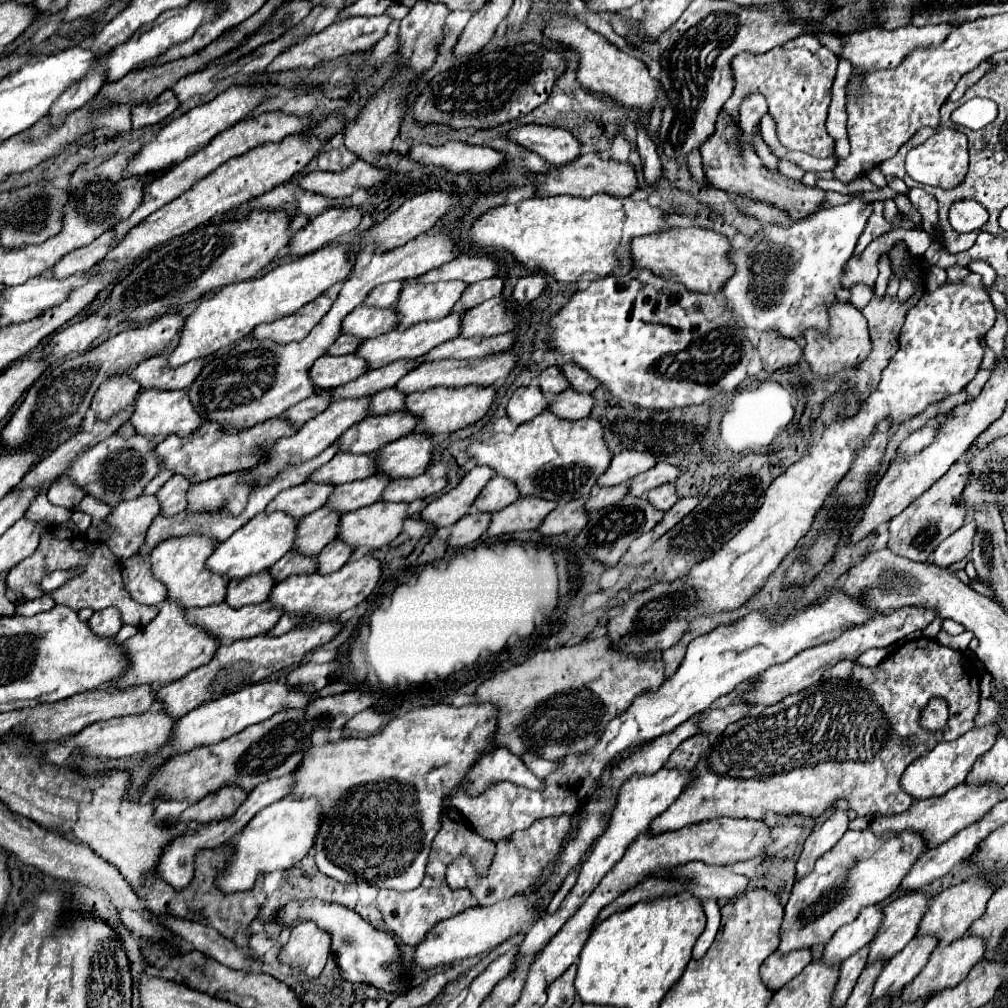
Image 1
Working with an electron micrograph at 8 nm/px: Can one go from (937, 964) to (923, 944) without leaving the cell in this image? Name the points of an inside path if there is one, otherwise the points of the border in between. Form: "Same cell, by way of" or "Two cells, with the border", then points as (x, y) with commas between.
Two cells, with the border (900, 995), (902, 989), (908, 983), (912, 983), (922, 972), (930, 955), (939, 944)

